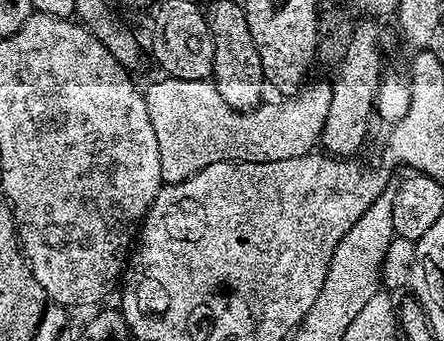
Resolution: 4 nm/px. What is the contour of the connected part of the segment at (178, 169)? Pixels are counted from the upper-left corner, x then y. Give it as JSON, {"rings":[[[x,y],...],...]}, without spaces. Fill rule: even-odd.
{"rings":[[[166,75],[160,76],[160,78],[160,81],[153,82],[149,87],[146,86],[145,96],[147,106],[149,107],[149,119],[153,119],[153,131],[157,135],[157,151],[161,151],[161,175],[163,176],[164,182],[169,185],[189,179],[197,171],[201,171],[213,163],[221,163],[222,161],[276,161],[277,159],[293,159],[294,157],[300,157],[301,155],[312,152],[320,144],[325,121],[329,119],[329,109],[333,103],[332,86],[330,84],[315,85],[312,89],[304,88],[298,94],[298,96],[300,95],[299,101],[293,102],[292,105],[267,105],[268,103],[263,103],[260,104],[258,109],[244,111],[235,109],[224,99],[219,88],[215,86],[214,80],[177,79],[176,77],[168,77]]]}

